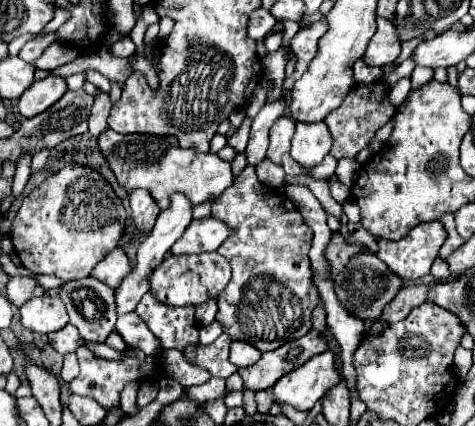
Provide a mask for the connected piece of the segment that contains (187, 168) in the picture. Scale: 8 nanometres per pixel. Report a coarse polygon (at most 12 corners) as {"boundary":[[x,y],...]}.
{"boundary":[[121,135],[99,147],[117,181],[161,209],[173,193],[215,201],[231,163],[177,137]]}

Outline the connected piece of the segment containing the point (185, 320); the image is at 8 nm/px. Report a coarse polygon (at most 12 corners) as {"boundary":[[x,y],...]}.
{"boundary":[[145,293],[135,309],[165,349],[199,341],[195,307]]}

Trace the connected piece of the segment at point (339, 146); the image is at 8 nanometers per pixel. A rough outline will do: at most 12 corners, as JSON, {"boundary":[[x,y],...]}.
{"boundary":[[385,79],[355,85],[325,119],[335,159],[355,157],[393,117]]}

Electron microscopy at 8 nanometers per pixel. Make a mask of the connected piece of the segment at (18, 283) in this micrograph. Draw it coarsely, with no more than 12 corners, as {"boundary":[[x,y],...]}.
{"boundary":[[11,277],[7,297],[15,307],[45,295],[33,277]]}

